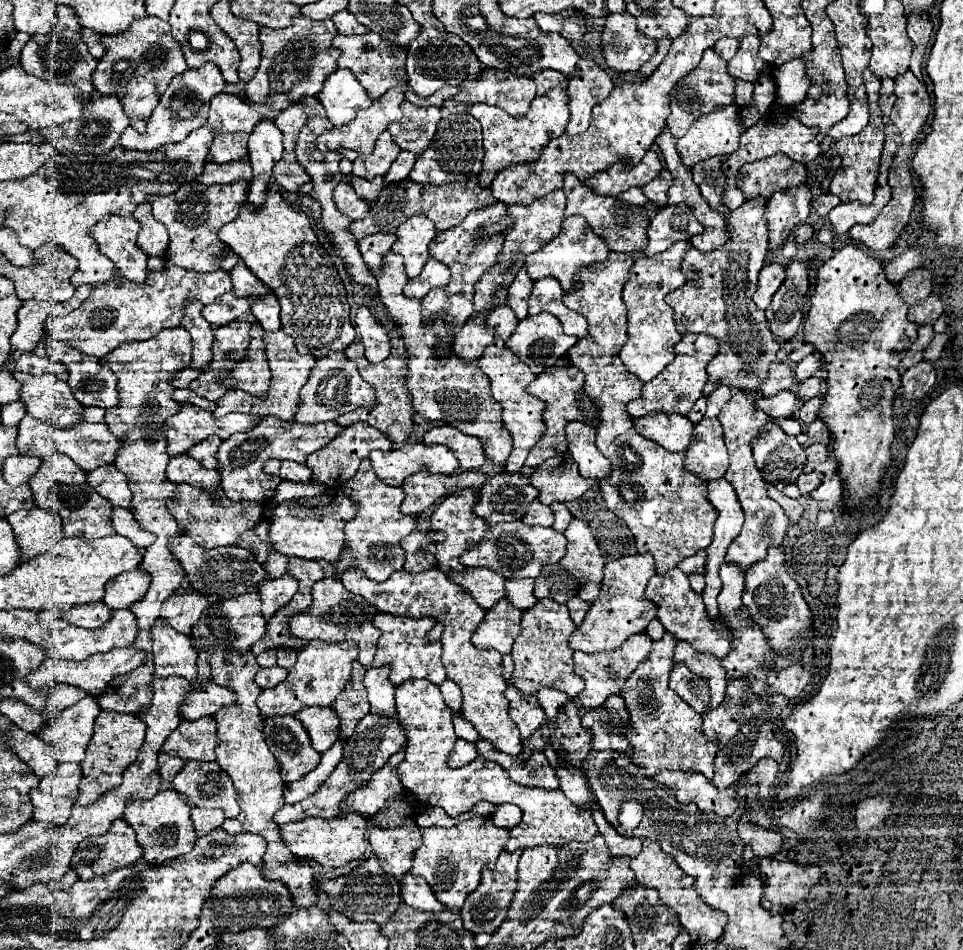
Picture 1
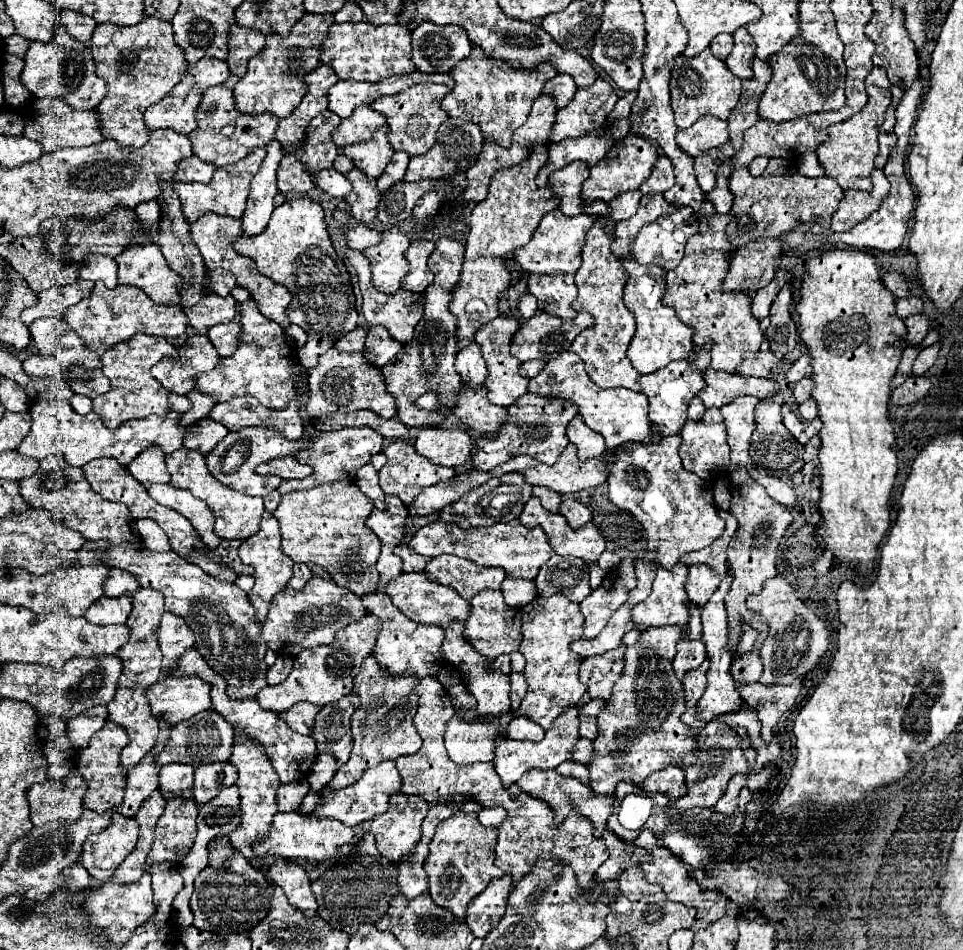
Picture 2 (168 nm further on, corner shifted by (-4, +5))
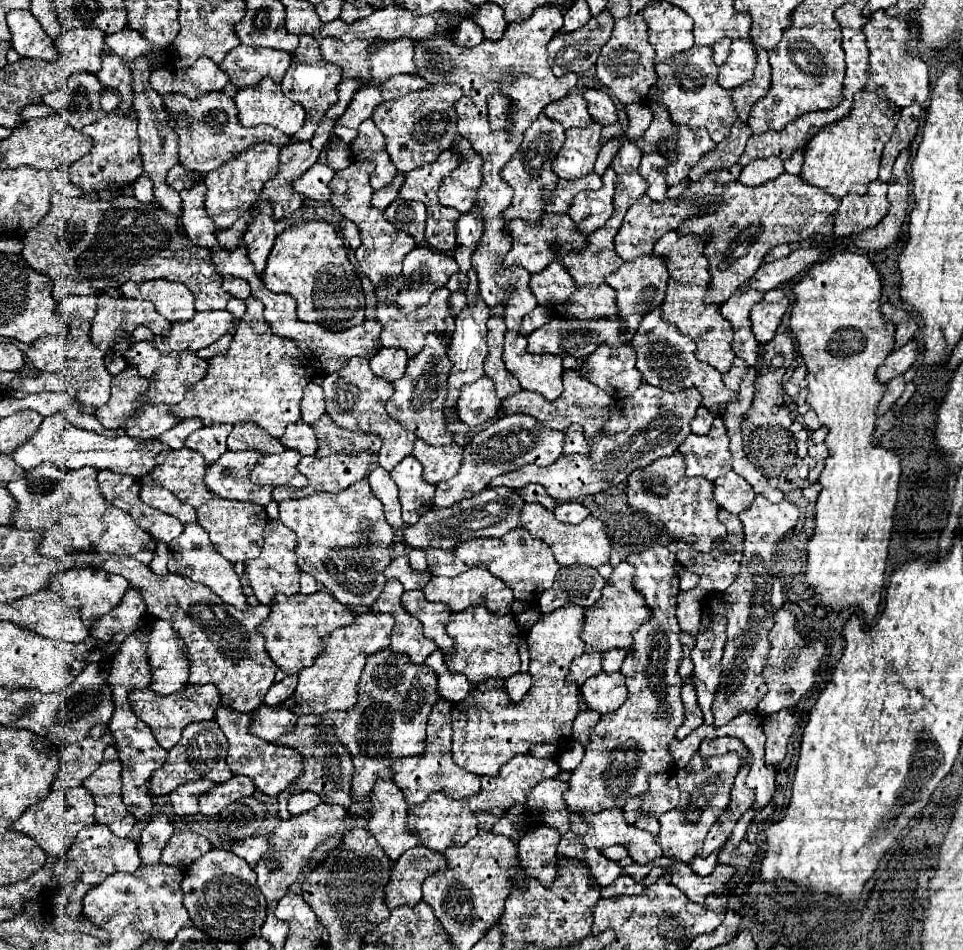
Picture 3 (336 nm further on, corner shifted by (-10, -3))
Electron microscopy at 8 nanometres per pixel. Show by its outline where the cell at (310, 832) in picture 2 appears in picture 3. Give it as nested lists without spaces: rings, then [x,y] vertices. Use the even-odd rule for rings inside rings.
[[[253,835],[253,837],[241,839],[233,843],[231,851],[243,857],[251,867],[255,867],[255,863],[259,863],[259,859],[263,859],[267,853],[275,855],[275,849],[269,843],[269,835]]]

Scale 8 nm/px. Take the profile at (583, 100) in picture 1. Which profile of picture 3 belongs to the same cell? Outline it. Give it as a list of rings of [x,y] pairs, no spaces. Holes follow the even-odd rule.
[[[591,121],[591,127],[573,127],[565,131],[565,143],[553,161],[553,171],[561,179],[581,179],[593,171],[601,149],[601,123]]]

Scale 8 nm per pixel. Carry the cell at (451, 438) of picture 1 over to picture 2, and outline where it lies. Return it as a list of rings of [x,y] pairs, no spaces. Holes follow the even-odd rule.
[[[421,429],[413,447],[435,465],[459,469],[469,461],[473,439],[461,429]]]

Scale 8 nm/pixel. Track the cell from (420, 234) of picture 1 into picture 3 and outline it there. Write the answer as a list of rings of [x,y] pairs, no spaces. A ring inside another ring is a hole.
[[[467,139],[455,141],[451,145],[453,151],[459,151],[465,159],[463,163],[441,183],[439,187],[439,203],[443,207],[455,207],[457,211],[465,213],[473,207],[475,195],[479,191],[479,185],[483,183],[481,167],[483,159],[477,155]]]

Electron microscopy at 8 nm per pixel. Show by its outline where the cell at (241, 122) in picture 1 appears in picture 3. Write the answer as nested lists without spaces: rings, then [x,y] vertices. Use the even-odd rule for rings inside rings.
[[[223,91],[207,93],[201,99],[191,99],[191,101],[183,95],[169,95],[163,101],[173,113],[185,111],[189,115],[189,127],[185,131],[177,131],[179,133],[179,163],[185,169],[207,173],[231,161],[235,155],[239,155],[239,151],[245,151],[253,143],[267,141],[267,143],[275,143],[277,147],[283,147],[285,143],[289,143],[289,137],[271,125],[261,125],[251,129],[243,127],[237,119],[235,101],[227,97]]]

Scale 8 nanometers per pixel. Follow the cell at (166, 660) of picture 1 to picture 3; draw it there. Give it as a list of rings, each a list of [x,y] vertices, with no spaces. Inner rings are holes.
[[[221,703],[219,709],[215,711],[215,721],[219,723],[219,727],[223,729],[229,741],[227,763],[233,775],[249,777],[257,785],[257,789],[261,789],[265,795],[277,797],[303,773],[303,755],[299,755],[299,751],[295,751],[293,747],[283,747],[283,745],[257,739],[257,735],[251,733],[253,713],[237,713],[237,711],[231,711],[229,707],[223,707]]]

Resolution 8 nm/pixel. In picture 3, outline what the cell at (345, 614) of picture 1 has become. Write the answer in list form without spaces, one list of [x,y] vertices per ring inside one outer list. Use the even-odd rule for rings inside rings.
[[[317,591],[313,595],[275,595],[271,605],[271,615],[259,627],[265,635],[265,649],[275,661],[279,669],[287,675],[297,675],[299,669],[309,667],[323,653],[323,639],[335,631],[337,627],[351,625],[355,621],[355,613],[349,611],[347,605],[335,601],[335,597],[327,591]]]

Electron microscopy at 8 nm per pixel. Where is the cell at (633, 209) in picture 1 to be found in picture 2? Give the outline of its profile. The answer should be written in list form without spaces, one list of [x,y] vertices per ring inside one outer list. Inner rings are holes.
[[[569,163],[563,169],[557,169],[549,175],[549,185],[553,189],[553,195],[561,199],[559,209],[565,215],[579,215],[579,213],[589,213],[589,215],[605,215],[609,211],[609,205],[605,203],[593,203],[593,205],[583,205],[579,191],[583,181],[587,179],[587,163]]]

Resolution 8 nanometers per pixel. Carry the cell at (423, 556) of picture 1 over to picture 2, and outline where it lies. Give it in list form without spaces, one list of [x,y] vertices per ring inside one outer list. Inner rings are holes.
[[[397,545],[393,553],[401,557],[401,561],[403,561],[403,571],[405,571],[405,573],[423,571],[425,565],[431,561],[431,559],[421,559],[421,555],[417,555],[417,553],[415,553],[411,547],[407,547],[407,545]]]

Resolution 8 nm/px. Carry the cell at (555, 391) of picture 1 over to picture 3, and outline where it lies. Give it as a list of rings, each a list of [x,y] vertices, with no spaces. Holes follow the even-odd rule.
[[[505,415],[493,421],[487,429],[479,431],[463,449],[463,465],[459,473],[449,481],[437,483],[433,503],[439,507],[451,507],[461,499],[479,493],[479,489],[485,489],[487,483],[497,475],[521,469],[527,463],[535,463],[539,467],[555,463],[563,451],[563,435],[565,431],[551,431],[529,415]]]

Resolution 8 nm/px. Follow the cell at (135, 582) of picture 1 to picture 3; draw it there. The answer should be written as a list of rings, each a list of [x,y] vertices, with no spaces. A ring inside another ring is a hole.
[[[75,567],[73,571],[57,573],[57,579],[51,583],[49,589],[57,591],[67,601],[69,607],[79,607],[83,621],[87,621],[87,619],[93,621],[93,619],[99,619],[101,615],[105,615],[107,611],[111,611],[123,599],[125,591],[129,589],[129,583],[121,575],[109,575],[101,569]]]

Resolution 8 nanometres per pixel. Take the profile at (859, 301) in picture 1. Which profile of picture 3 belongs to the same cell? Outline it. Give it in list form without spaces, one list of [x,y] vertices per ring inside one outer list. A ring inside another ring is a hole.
[[[835,253],[827,261],[815,263],[803,279],[793,287],[795,305],[791,311],[789,327],[797,337],[799,353],[809,369],[807,373],[807,403],[817,413],[819,421],[829,427],[825,439],[829,447],[829,457],[825,459],[825,469],[819,477],[823,485],[817,499],[815,513],[815,533],[807,545],[807,571],[805,581],[821,595],[821,605],[829,609],[843,609],[855,605],[861,609],[865,623],[871,623],[877,615],[883,589],[883,573],[887,547],[893,529],[893,517],[898,498],[901,465],[899,457],[873,443],[873,433],[877,425],[877,407],[887,389],[887,385],[875,379],[875,371],[895,347],[895,325],[881,315],[881,275],[865,255],[857,253]]]

